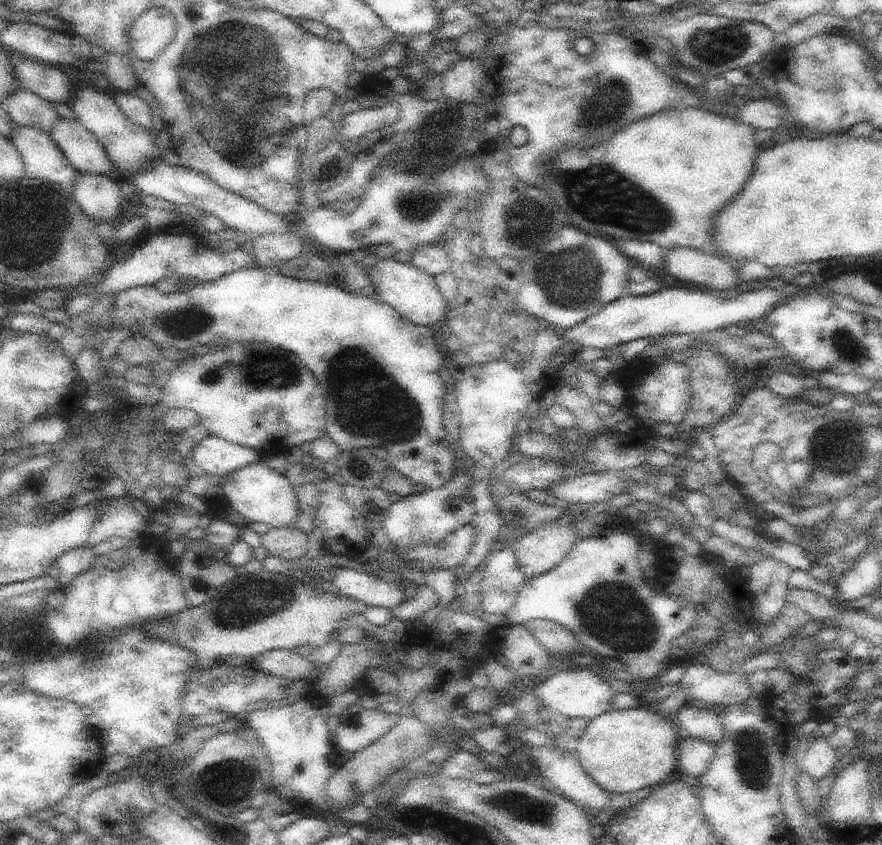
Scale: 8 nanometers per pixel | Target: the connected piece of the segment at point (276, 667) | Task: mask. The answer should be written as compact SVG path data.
M278 649L261 654L249 661L249 664L269 675L287 678L291 681L302 680L313 675L312 670L316 666L307 661L294 649Z

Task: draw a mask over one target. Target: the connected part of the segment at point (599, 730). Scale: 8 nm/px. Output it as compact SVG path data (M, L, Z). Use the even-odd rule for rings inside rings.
M653 706L614 709L590 721L575 753L585 773L610 796L667 783L678 774L682 733Z

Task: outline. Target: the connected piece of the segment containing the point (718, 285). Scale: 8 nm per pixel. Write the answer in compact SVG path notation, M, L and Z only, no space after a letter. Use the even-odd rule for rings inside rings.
M674 247L666 251L665 268L661 274L722 293L736 287L746 287L738 284L734 266L716 252L710 254L690 247Z

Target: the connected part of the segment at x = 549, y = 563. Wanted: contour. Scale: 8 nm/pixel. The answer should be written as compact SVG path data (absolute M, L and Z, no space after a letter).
M552 522L529 532L524 531L518 537L513 550L516 555L517 567L527 579L550 572L568 556L568 553L578 540L580 540L580 532L575 531L575 526L572 523L568 526L556 526Z

